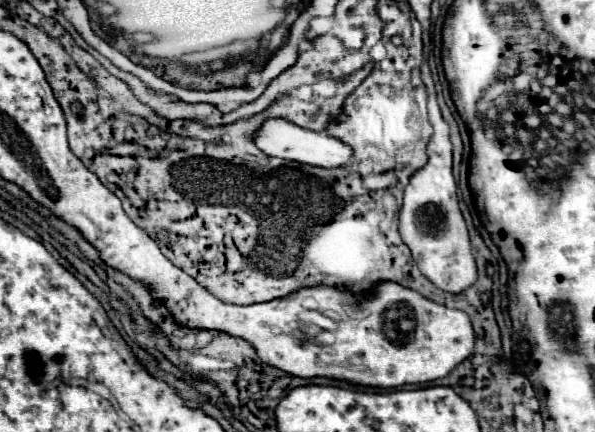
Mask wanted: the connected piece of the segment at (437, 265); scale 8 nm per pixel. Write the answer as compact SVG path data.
M427 62L421 66L421 78L427 86L429 120L433 124L433 136L427 144L429 162L413 174L405 188L403 206L399 214L399 234L409 246L419 270L443 292L459 294L467 290L477 280L475 258L467 234L467 226L457 202L457 185L453 180L453 145L450 139L449 124L441 118L441 110L435 98L435 86Z

